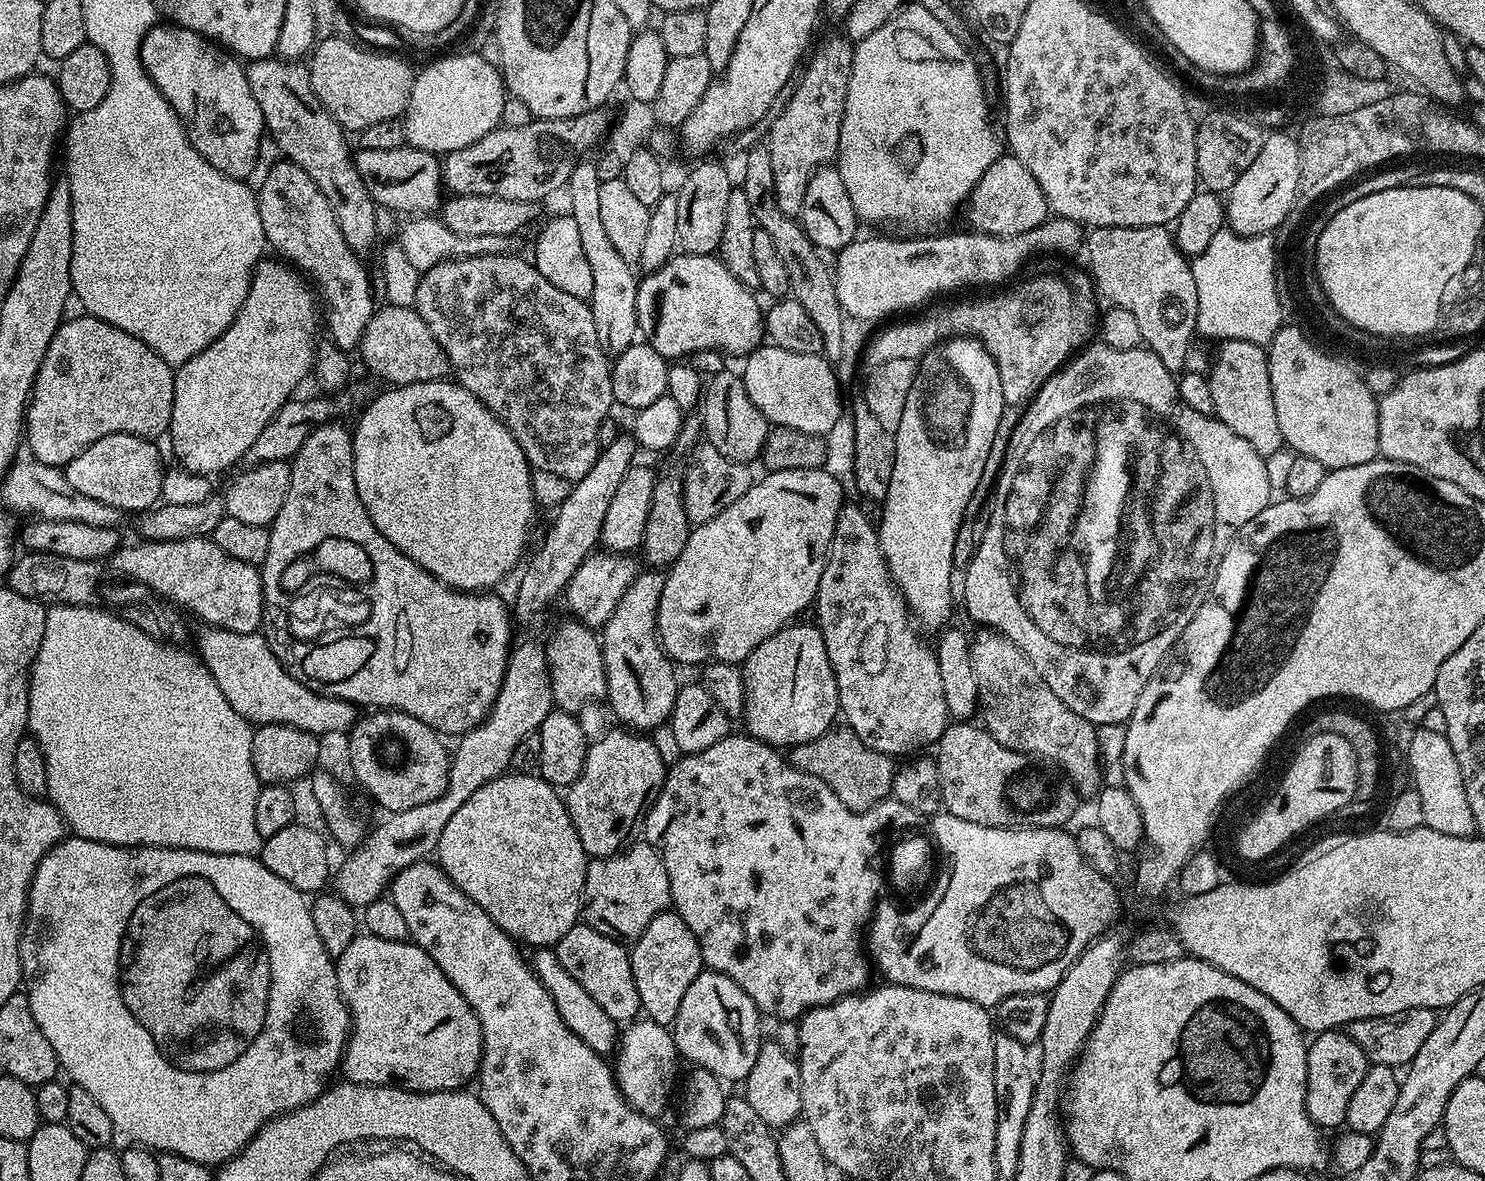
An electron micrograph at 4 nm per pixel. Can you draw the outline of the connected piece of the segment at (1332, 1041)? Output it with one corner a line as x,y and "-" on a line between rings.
1333,1030
1311,1037
1306,1058
1306,1110
1317,1128
1339,1129
1344,1124
1350,1098
1354,1098
1354,1090
1362,1086
1362,1078
1366,1078
1369,1067
1362,1046
1358,1046
1347,1031

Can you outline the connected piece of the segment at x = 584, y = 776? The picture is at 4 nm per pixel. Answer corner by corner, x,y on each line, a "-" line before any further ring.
616,726
613,732
604,732
597,740
595,737
589,743
582,774
578,774
578,778
566,789
568,813
574,822
574,830
578,830
578,838
582,842
584,851
589,857
614,856
635,837
632,836
635,832
637,835
638,829
643,825
644,817
648,814
648,809
652,807
656,796
662,790
665,775
666,766
662,762
662,754
658,754
658,750
647,735

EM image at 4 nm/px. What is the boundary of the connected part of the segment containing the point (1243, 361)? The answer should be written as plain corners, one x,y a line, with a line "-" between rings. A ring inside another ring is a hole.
1226,340
1219,345
1212,372
1207,373
1210,394
1214,394
1214,415
1230,426
1238,438
1246,438
1260,456
1274,454
1285,447
1278,427
1278,410
1274,410
1274,390
1270,386
1268,353
1261,345
1248,341

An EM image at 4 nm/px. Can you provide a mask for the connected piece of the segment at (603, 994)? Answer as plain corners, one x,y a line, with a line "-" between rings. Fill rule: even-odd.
578,922
554,946
558,962
582,985
582,990
610,1014
617,1022
632,1022
641,1015
642,1009
638,998
638,986
634,986
632,973
632,957
629,949
614,938
606,938
606,934
598,934
588,924

